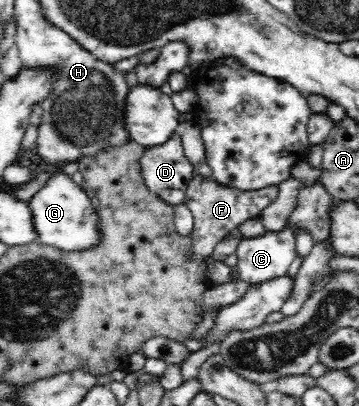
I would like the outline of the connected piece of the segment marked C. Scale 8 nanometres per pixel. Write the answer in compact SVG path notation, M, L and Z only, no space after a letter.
M285 229L281 232L267 232L259 238L243 239L236 254L238 255L236 270L239 272L239 281L246 282L248 285L260 285L287 276L290 265L298 256L295 234L290 229Z

